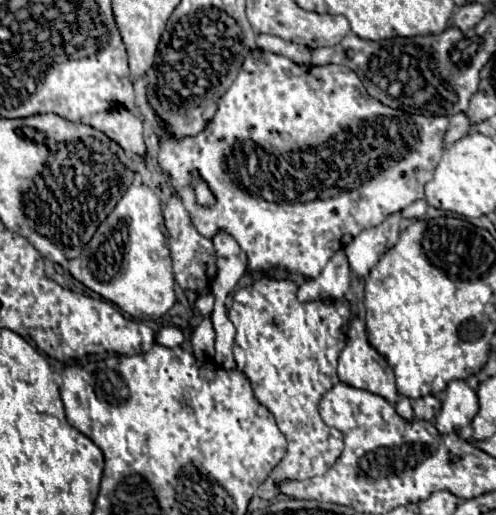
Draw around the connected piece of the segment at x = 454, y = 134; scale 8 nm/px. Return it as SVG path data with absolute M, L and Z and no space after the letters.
M455 114L455 116L451 116L449 118L449 128L447 128L447 132L445 132L445 138L443 138L443 142L445 142L445 146L451 146L455 140L459 140L459 138L463 138L467 132L469 132L469 118L465 116L465 114Z

